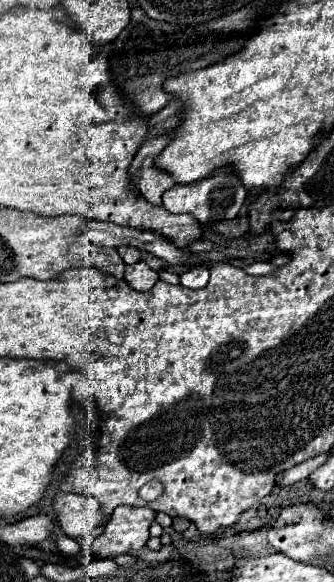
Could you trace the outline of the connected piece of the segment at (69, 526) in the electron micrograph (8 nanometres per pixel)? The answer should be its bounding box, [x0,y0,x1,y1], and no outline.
[53,493,109,539]

